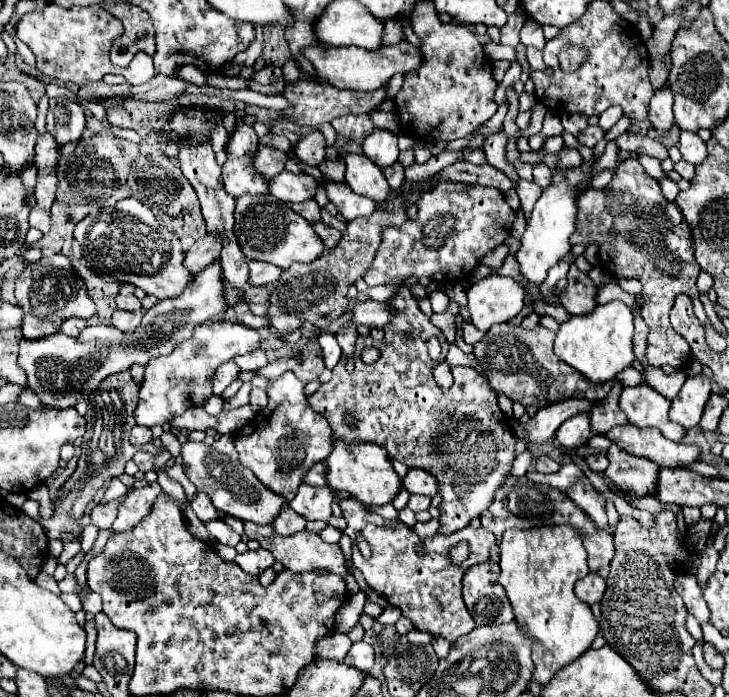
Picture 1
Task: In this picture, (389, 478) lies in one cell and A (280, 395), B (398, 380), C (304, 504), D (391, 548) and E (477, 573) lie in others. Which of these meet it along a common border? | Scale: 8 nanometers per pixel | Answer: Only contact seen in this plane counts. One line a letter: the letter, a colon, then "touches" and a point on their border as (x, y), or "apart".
A: touches (331, 449)
B: touches (367, 442)
C: touches (331, 486)
D: touches (359, 501)
E: apart

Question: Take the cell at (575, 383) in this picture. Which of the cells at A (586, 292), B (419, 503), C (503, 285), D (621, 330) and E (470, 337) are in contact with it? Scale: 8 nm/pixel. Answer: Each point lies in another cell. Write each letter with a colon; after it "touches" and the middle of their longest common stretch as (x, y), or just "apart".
A: apart
B: apart
C: touches (496, 325)
D: touches (573, 367)
E: touches (479, 340)

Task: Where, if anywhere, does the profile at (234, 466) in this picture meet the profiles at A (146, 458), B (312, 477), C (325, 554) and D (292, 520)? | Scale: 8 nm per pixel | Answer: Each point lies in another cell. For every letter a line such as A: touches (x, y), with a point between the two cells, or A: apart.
A: apart
B: apart
C: touches (257, 524)
D: touches (279, 514)

